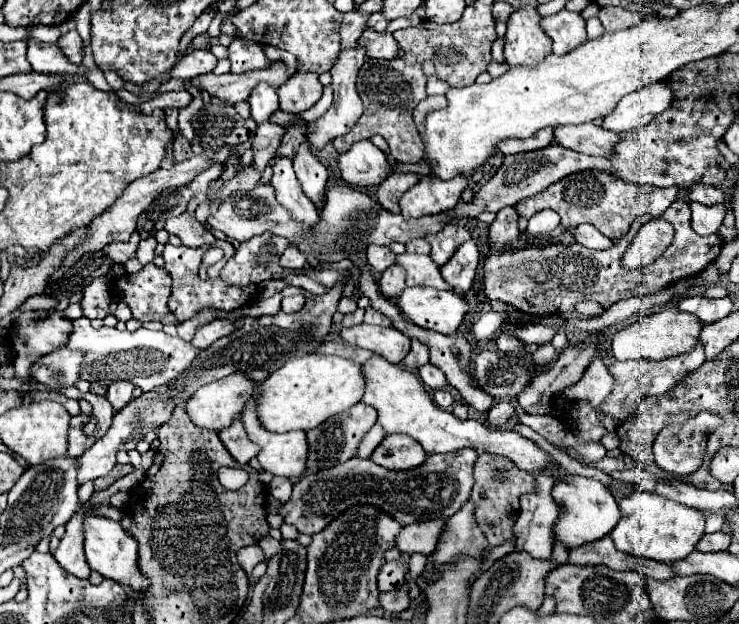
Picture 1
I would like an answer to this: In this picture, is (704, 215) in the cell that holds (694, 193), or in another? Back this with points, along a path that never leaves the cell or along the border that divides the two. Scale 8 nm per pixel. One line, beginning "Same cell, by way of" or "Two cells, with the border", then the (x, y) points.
Two cells, with the border (690, 201), (699, 202), (699, 204), (706, 204), (709, 206), (719, 204), (726, 205)

